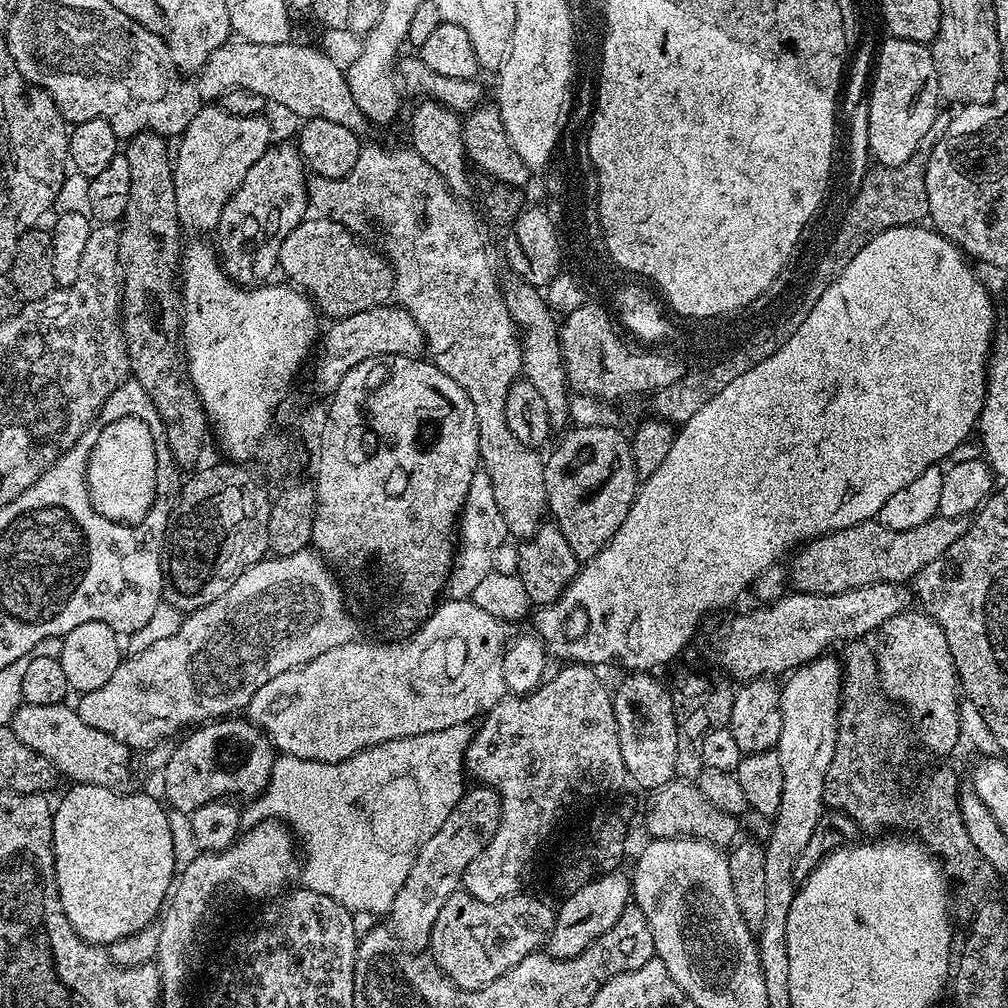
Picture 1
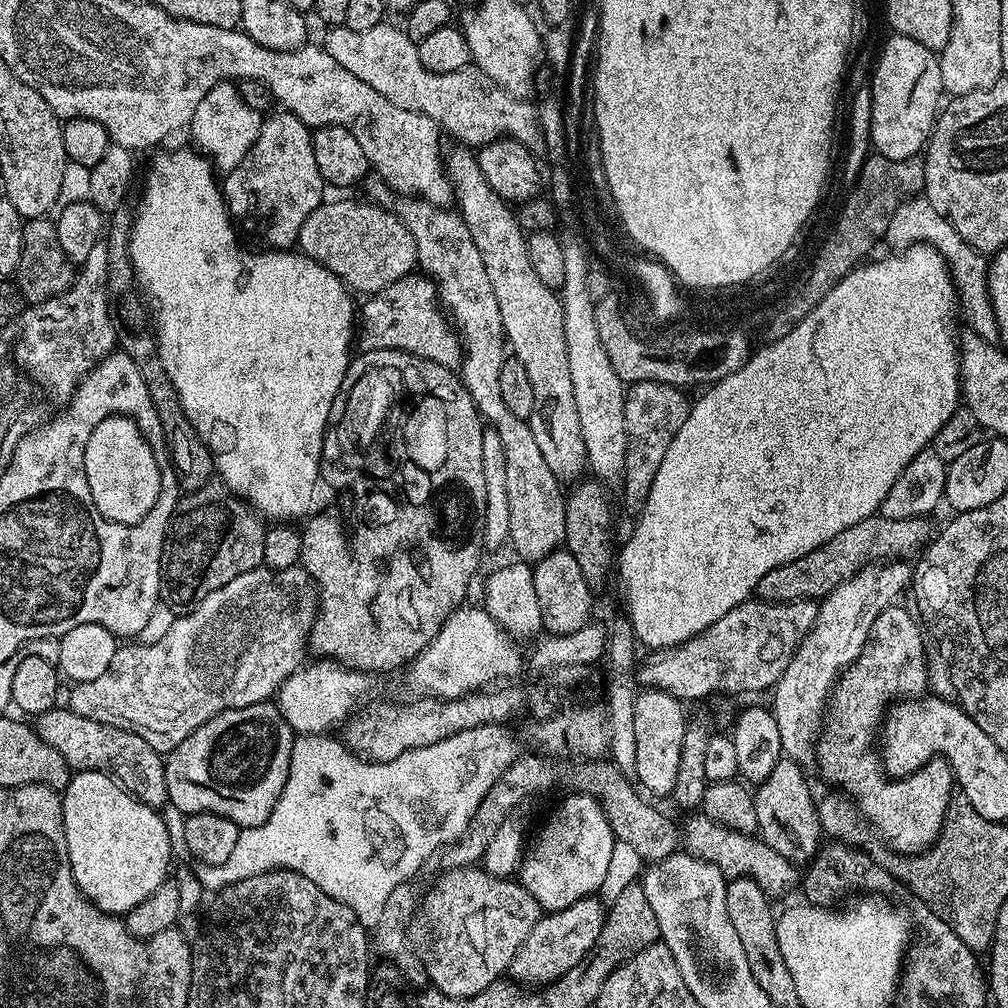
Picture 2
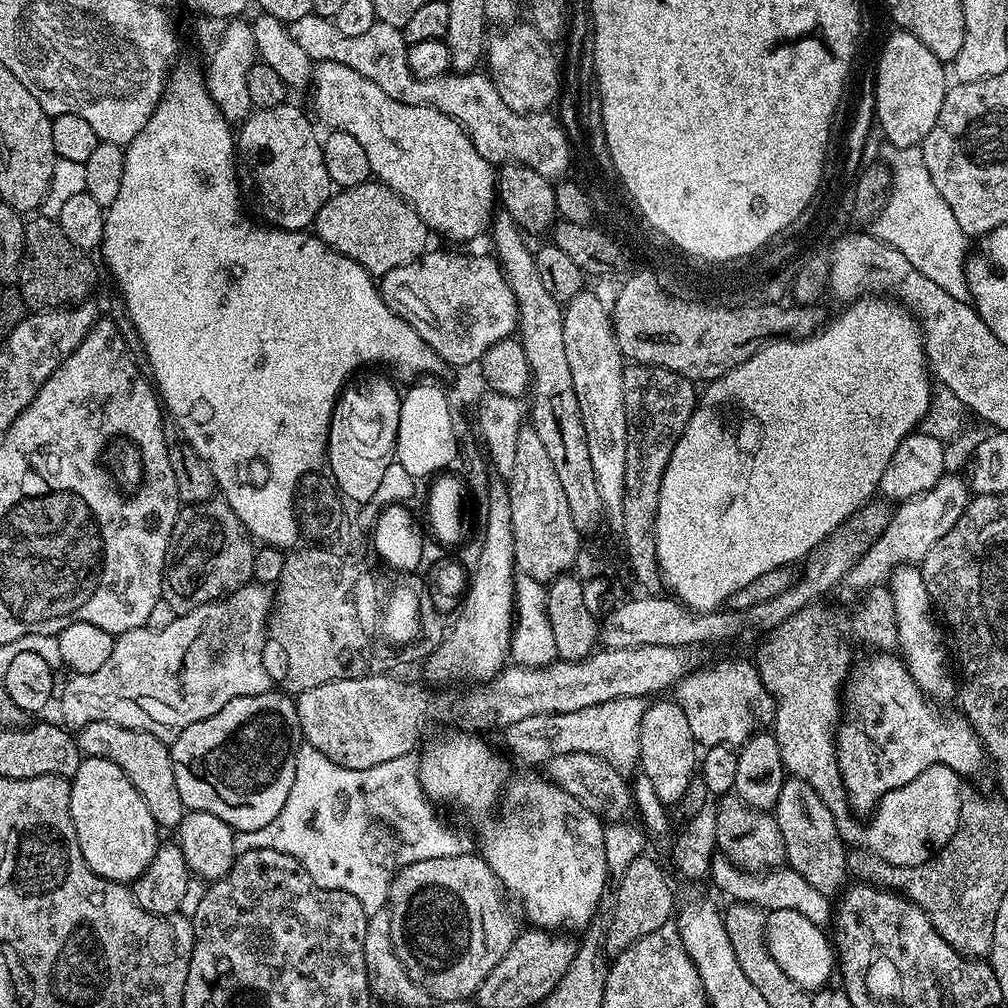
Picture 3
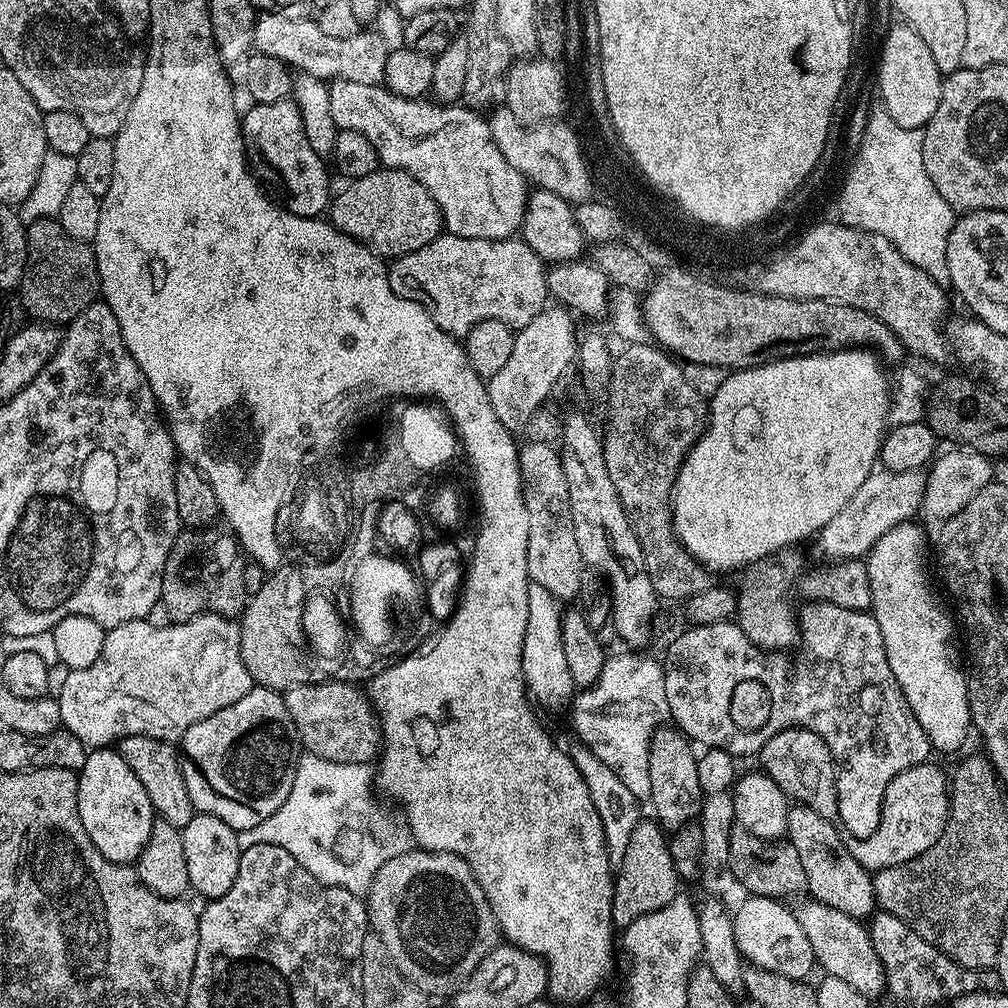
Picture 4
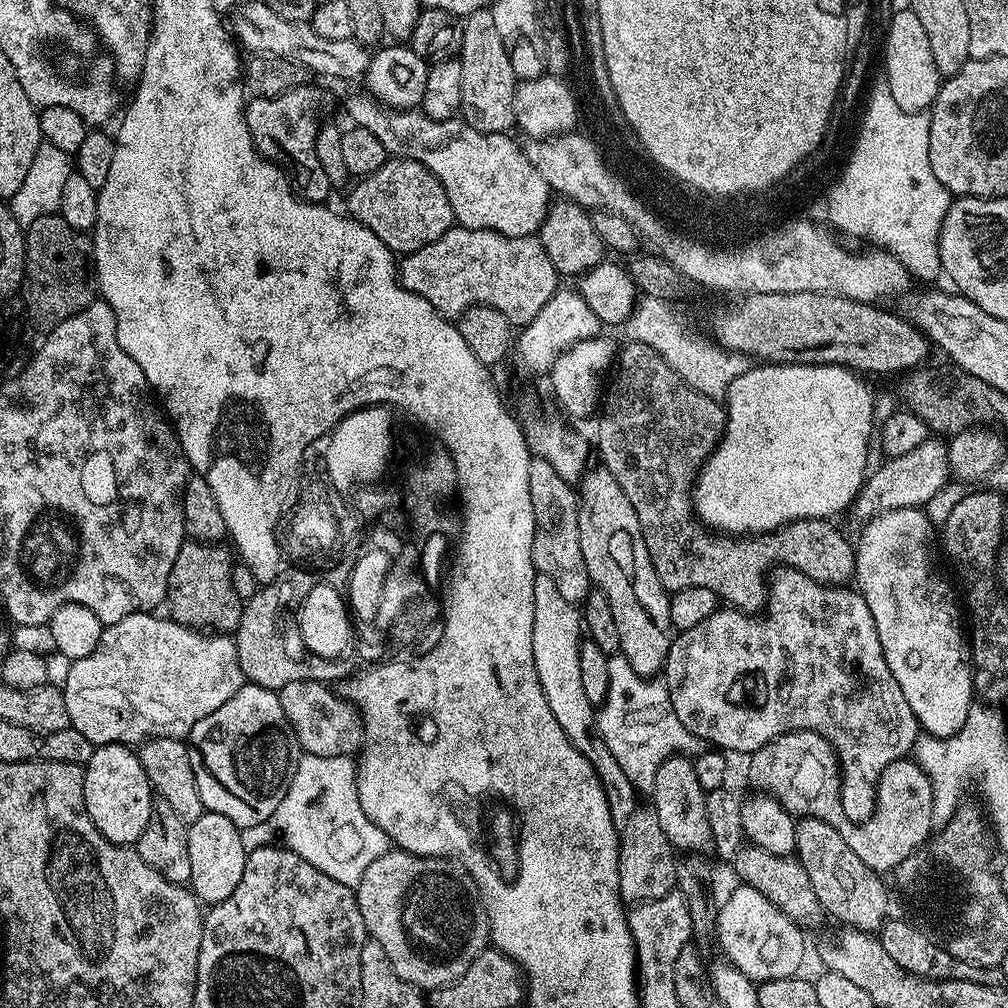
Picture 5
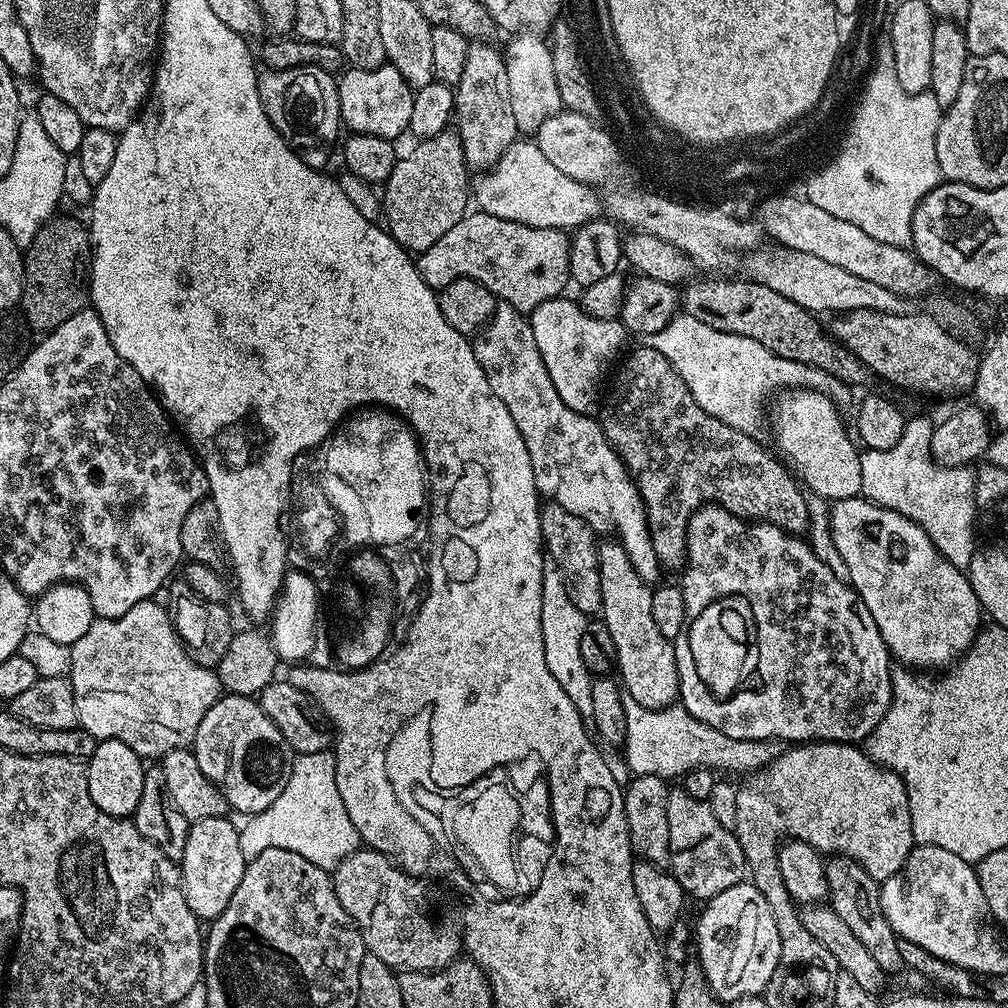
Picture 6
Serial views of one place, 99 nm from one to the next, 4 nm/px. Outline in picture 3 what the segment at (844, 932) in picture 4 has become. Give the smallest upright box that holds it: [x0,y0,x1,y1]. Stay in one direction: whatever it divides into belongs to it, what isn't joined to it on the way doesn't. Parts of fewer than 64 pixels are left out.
[708,854,834,926]

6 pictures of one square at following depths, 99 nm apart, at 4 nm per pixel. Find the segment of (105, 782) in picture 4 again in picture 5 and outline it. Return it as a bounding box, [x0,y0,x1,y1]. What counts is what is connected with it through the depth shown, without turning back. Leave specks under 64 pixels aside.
[83,744,154,845]

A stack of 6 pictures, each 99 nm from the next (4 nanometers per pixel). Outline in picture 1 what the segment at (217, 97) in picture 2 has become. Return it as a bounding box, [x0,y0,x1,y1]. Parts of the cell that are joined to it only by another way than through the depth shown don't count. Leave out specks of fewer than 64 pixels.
[172,106,273,233]

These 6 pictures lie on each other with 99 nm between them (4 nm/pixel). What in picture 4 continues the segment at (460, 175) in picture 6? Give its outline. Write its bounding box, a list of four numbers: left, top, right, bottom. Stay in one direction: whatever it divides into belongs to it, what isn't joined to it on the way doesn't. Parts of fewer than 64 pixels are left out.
[330,166,441,258]

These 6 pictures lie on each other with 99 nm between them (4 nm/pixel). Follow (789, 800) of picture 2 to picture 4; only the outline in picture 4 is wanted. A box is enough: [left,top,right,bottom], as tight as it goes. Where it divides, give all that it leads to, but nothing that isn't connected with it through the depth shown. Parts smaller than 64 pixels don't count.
[786,803,877,921]

